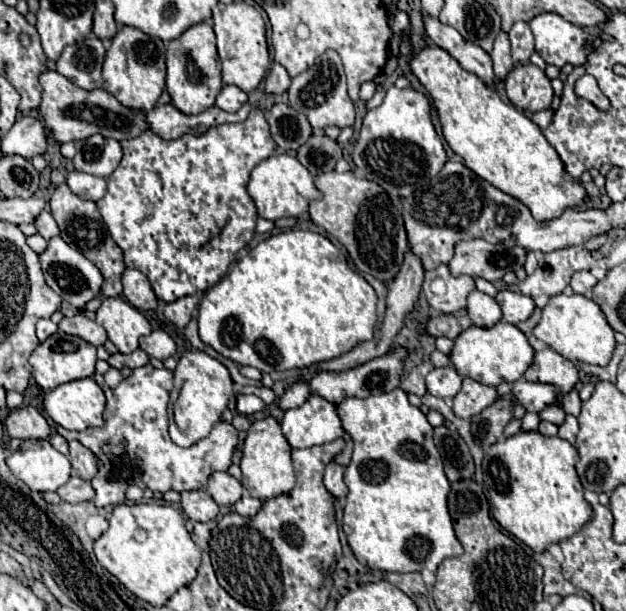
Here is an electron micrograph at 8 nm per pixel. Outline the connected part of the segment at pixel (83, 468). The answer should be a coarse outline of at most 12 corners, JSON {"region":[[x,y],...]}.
{"region":[[70,442],[70,464],[84,480],[98,472],[96,456],[86,446]]}

